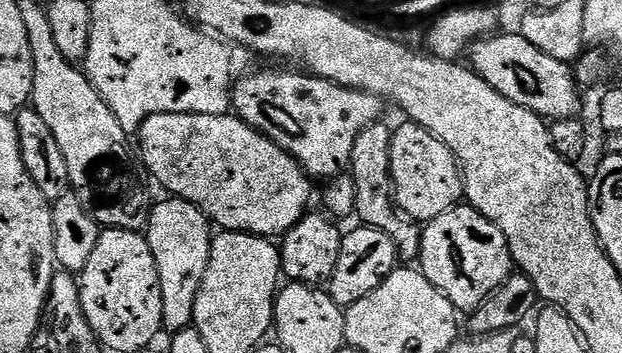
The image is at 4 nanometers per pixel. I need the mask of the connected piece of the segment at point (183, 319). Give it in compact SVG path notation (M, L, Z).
M164 197L161 203L159 200L153 206L148 216L146 238L150 249L154 253L160 273L160 284L162 285L162 295L164 297L163 330L168 331L168 333L175 333L181 331L184 327L193 326L196 301L200 297L200 290L212 260L212 248L214 246L214 224L212 220L205 215L202 209L198 209L193 203L188 203L185 199Z

